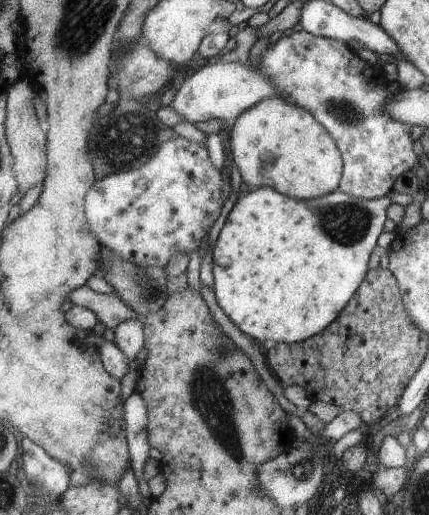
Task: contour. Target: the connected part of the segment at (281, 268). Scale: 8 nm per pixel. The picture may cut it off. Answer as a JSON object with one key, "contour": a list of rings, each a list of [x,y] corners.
{"contour":[[[269,186],[252,189],[235,202],[212,251],[217,303],[251,339],[292,344],[322,332],[338,319],[363,283],[371,251],[383,233],[385,211],[391,203],[387,195],[362,200],[338,190],[326,196],[298,200]]]}

